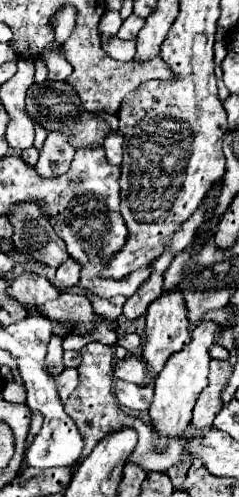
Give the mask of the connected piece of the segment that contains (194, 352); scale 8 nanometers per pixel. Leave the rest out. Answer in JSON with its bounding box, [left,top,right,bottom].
[149,323,221,453]

